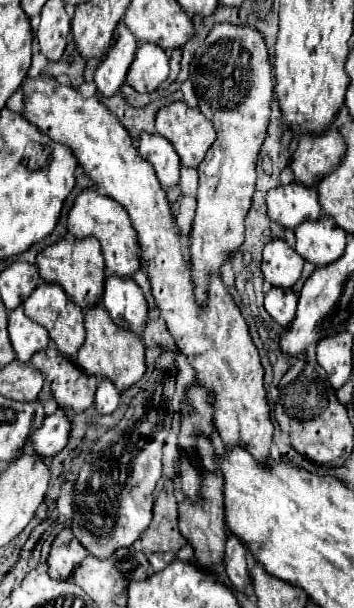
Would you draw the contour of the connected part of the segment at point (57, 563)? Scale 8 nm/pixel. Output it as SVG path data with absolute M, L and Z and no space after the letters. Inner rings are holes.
M65 528L57 534L57 538L51 544L49 552L49 574L55 580L67 580L73 574L73 568L81 564L81 560L87 556L87 548L73 536L71 528Z

